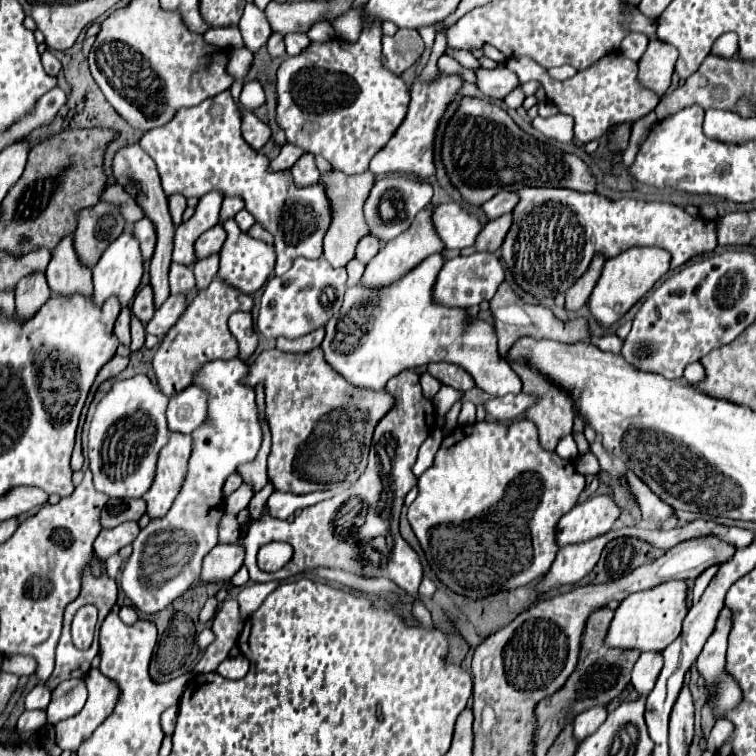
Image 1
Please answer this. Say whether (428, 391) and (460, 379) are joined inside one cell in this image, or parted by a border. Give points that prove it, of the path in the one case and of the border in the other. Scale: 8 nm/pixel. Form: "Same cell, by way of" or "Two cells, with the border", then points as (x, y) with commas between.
Two cells, with the border (424, 370), (426, 372), (429, 372), (433, 377), (435, 377), (435, 379), (438, 379), (438, 382), (441, 382), (442, 384)

